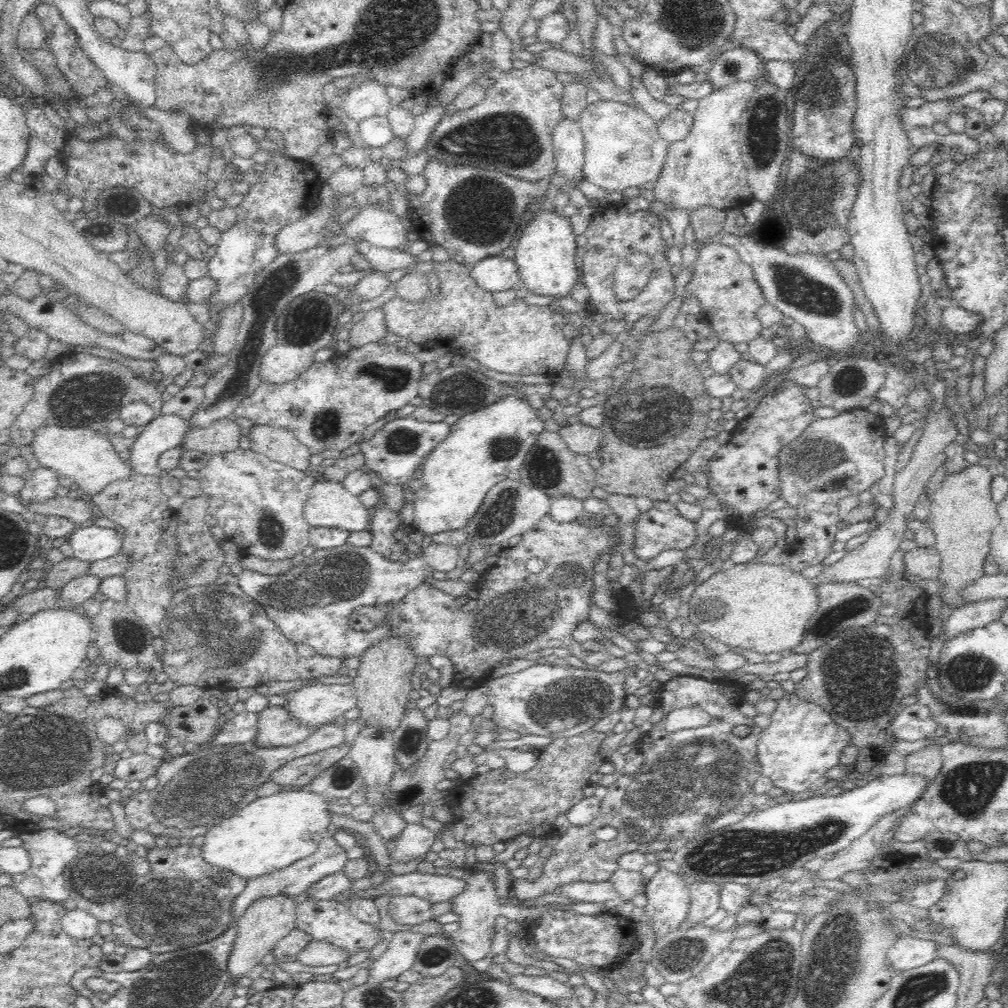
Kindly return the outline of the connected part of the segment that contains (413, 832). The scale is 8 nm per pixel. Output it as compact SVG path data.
M422 822L408 823L399 837L393 843L387 844L387 850L394 863L408 862L426 854L434 839L435 833Z

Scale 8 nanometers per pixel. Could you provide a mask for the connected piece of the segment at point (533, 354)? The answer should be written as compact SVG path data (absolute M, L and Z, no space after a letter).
M448 259L444 263L433 264L433 271L438 276L441 284L438 298L428 298L420 304L411 304L406 300L394 298L386 303L378 313L386 313L387 329L390 333L397 334L402 338L410 338L411 341L436 342L438 346L444 346L450 352L457 352L471 359L478 360L483 370L496 370L500 374L520 374L532 376L570 376L576 382L578 392L586 382L582 377L572 375L567 368L568 351L572 339L567 338L562 331L562 326L566 323L566 318L560 314L550 312L547 306L530 305L525 299L514 299L504 308L498 308L495 304L492 293L484 291L476 285L470 270L454 259Z

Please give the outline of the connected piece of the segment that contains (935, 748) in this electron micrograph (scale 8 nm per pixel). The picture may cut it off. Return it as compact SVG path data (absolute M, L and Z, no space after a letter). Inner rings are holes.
M932 744L930 746L926 746L917 751L914 751L913 753L910 753L908 756L905 757L905 772L904 773L908 773L909 776L920 776L921 778L923 778L923 780L925 780L925 782L927 783L927 788L925 789L925 792L926 790L928 790L928 788L930 788L930 785L932 784L932 782L934 782L934 780L938 778L938 773L940 772L940 769L941 769L940 750L941 750L940 746Z

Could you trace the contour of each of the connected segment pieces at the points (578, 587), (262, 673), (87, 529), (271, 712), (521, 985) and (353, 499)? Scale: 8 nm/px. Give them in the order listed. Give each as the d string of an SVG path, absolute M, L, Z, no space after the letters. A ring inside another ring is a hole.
M549 514L544 516L536 530L523 535L519 544L500 551L497 563L490 568L481 569L484 573L482 589L478 592L477 607L472 613L460 611L454 596L436 589L427 582L417 586L406 595L401 605L392 607L390 603L382 606L356 609L350 617L350 626L357 632L369 632L380 625L388 625L392 636L405 640L416 657L431 657L435 654L448 657L454 665L454 684L473 689L484 682L483 673L493 667L510 665L516 658L525 658L531 652L541 652L556 648L566 649L570 655L580 658L586 666L608 673L608 655L601 642L592 639L577 642L574 639L576 628L588 620L592 606L594 566L602 558L611 557L619 550L621 536L606 524L585 527L582 520L569 523L556 522ZM536 557L544 562L539 572L528 571L526 563Z
M236 575L219 576L214 584L207 587L190 587L177 592L161 624L162 641L166 648L163 660L163 671L168 675L168 681L176 688L196 686L202 689L234 690L255 688L259 685L280 681L290 682L308 680L324 676L337 676L343 666L343 659L338 657L314 656L304 658L281 633L262 605L253 602L244 594L240 583L236 584Z
M95 524L79 526L68 541L72 546L73 557L87 563L103 561L122 553L123 544L119 533Z
M271 706L258 716L258 732L255 744L260 746L292 746L298 744L320 730L320 727L308 727L288 709Z
M519 973L509 976L506 980L518 991L526 991L550 1000L556 1000L556 998L568 999L573 992L572 984L566 985L566 983L556 981L548 975Z
M319 476L309 492L303 512L304 520L310 529L316 527L335 528L350 533L368 530L371 514L372 511L367 509L357 496L349 493L343 483L328 481Z

